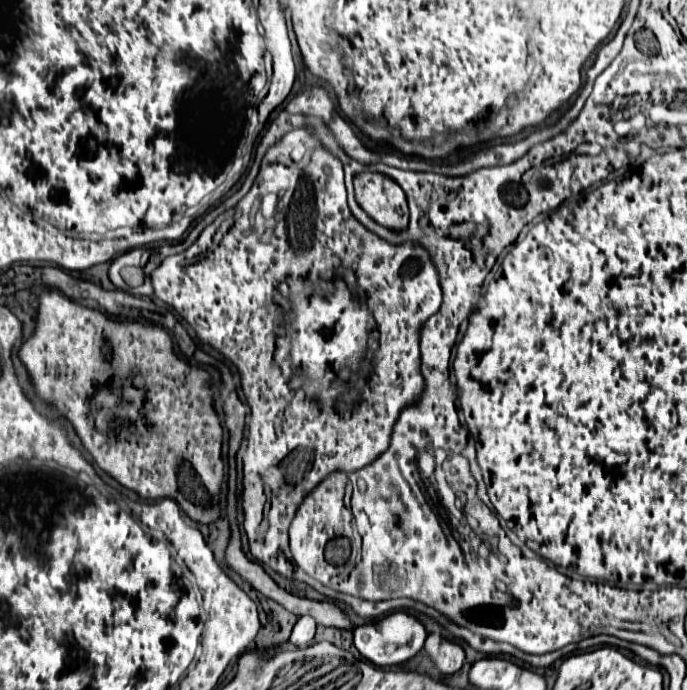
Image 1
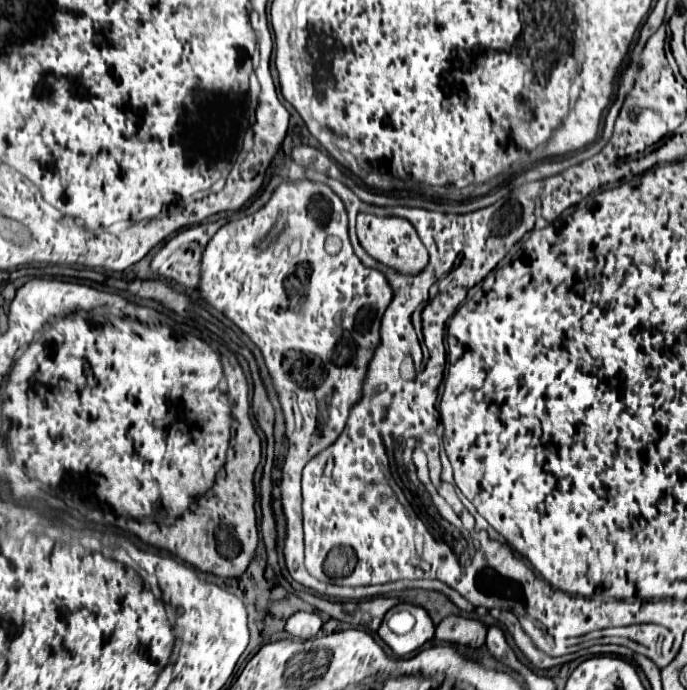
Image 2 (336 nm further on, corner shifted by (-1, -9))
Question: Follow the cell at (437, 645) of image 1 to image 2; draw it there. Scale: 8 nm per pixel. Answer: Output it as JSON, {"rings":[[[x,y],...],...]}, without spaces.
{"rings":[[[447,617],[437,625],[435,637],[445,643],[463,645],[471,649],[479,649],[485,643],[487,627],[477,619],[465,619],[465,617]]]}

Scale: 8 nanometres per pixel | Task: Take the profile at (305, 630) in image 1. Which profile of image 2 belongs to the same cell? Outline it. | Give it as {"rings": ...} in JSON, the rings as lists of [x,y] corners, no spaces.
{"rings":[[[299,611],[295,615],[291,615],[287,619],[287,625],[285,625],[285,631],[301,641],[307,641],[307,639],[313,639],[319,629],[323,625],[323,619],[317,615],[317,613],[305,613],[305,611]]]}

